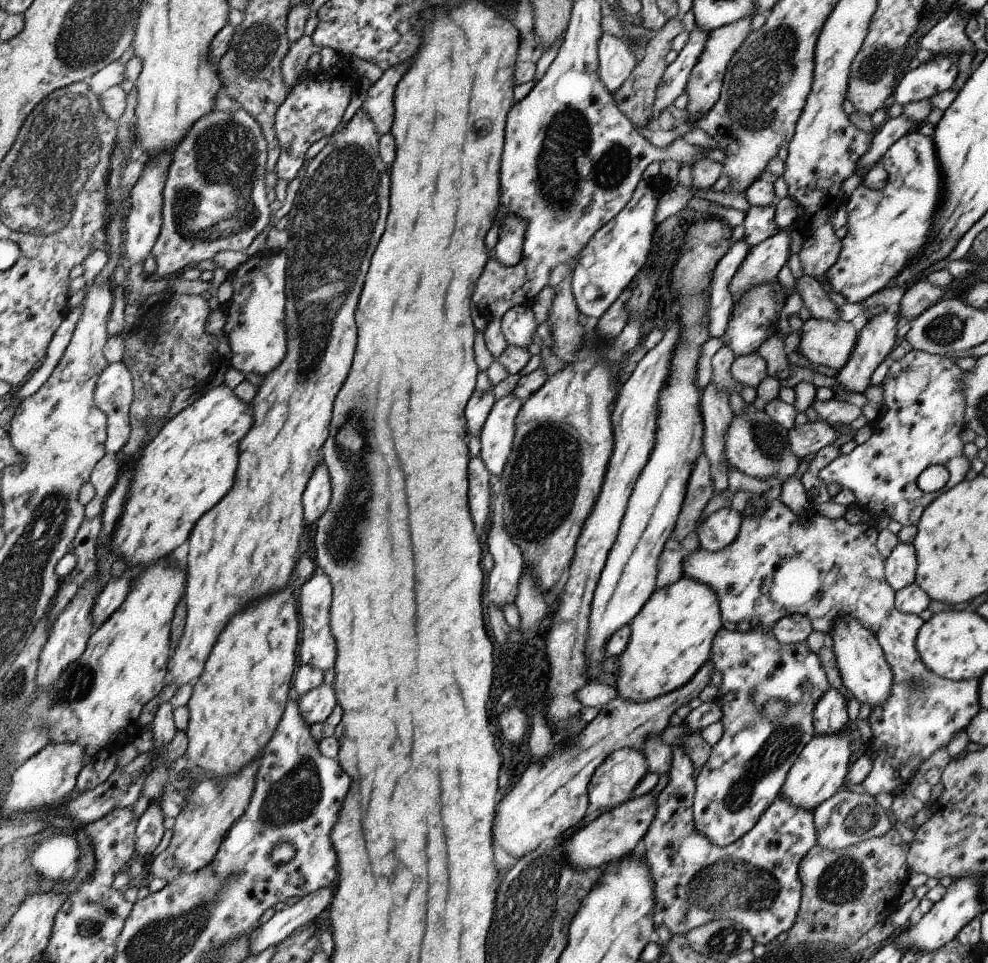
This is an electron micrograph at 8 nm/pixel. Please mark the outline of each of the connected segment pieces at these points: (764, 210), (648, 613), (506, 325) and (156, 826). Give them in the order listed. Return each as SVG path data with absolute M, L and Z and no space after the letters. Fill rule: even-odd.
M751 205L745 212L745 235L743 239L752 248L760 244L763 240L774 236L780 228L776 225L775 218L776 206L756 206Z
M683 576L670 586L656 589L628 625L631 628L631 635L625 649L618 655L615 688L621 699L643 703L684 686L684 683L710 660L715 634L722 628L723 622L717 594L708 585Z
M531 304L509 308L501 318L501 329L508 345L526 347L536 342L536 320Z
M150 802L146 811L141 815L139 830L137 831L136 850L140 856L150 856L164 834L165 816L162 813L161 805Z

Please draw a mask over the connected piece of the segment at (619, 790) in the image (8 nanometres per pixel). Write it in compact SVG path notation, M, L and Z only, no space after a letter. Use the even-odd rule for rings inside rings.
M628 747L612 751L591 776L589 802L599 808L621 805L648 771L641 752Z

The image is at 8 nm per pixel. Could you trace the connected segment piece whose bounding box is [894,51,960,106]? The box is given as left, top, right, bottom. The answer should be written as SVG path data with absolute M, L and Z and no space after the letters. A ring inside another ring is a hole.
M947 52L950 56L921 64L905 74L894 90L895 102L904 106L908 102L930 99L938 92L952 88L958 76L960 54Z

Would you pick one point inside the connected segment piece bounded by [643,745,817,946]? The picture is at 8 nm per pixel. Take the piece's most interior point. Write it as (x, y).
(755, 881)

